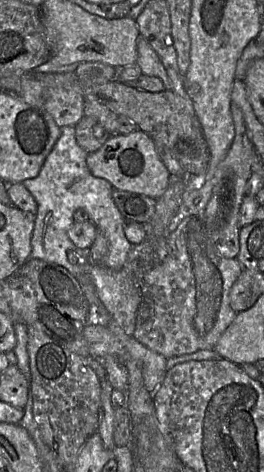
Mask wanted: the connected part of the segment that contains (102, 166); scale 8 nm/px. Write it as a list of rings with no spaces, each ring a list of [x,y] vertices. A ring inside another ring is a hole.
[[[140,129],[127,135],[113,135],[97,151],[87,155],[91,174],[108,181],[114,189],[161,197],[170,184],[170,173],[158,156],[155,141]]]

